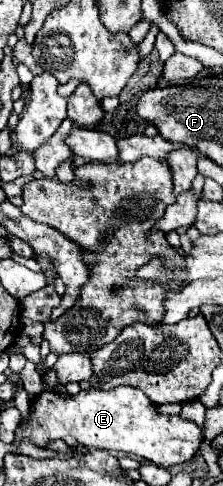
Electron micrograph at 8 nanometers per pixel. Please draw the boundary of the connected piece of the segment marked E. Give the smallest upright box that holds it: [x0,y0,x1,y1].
[16,386,204,468]

